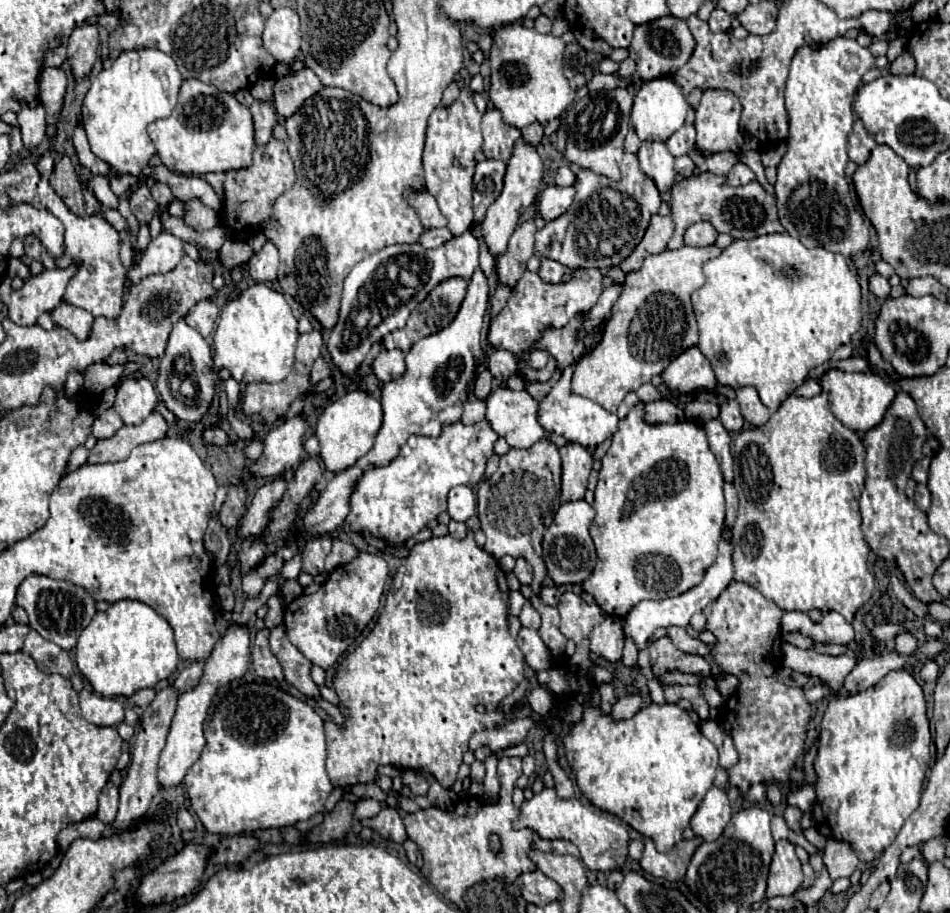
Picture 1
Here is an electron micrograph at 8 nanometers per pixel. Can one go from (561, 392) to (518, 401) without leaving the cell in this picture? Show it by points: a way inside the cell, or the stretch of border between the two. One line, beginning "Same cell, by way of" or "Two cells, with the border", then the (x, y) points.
Two cells, with the border (540, 401), (539, 424), (547, 432), (564, 436), (567, 440), (570, 440), (570, 443)

